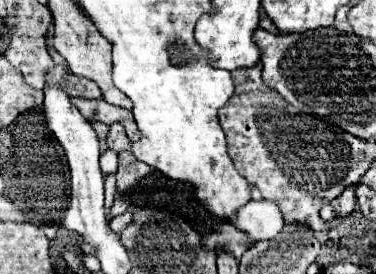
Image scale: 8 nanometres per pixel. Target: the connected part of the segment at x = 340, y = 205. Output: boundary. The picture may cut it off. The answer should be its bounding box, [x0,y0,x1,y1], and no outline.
[333,186,355,216]

